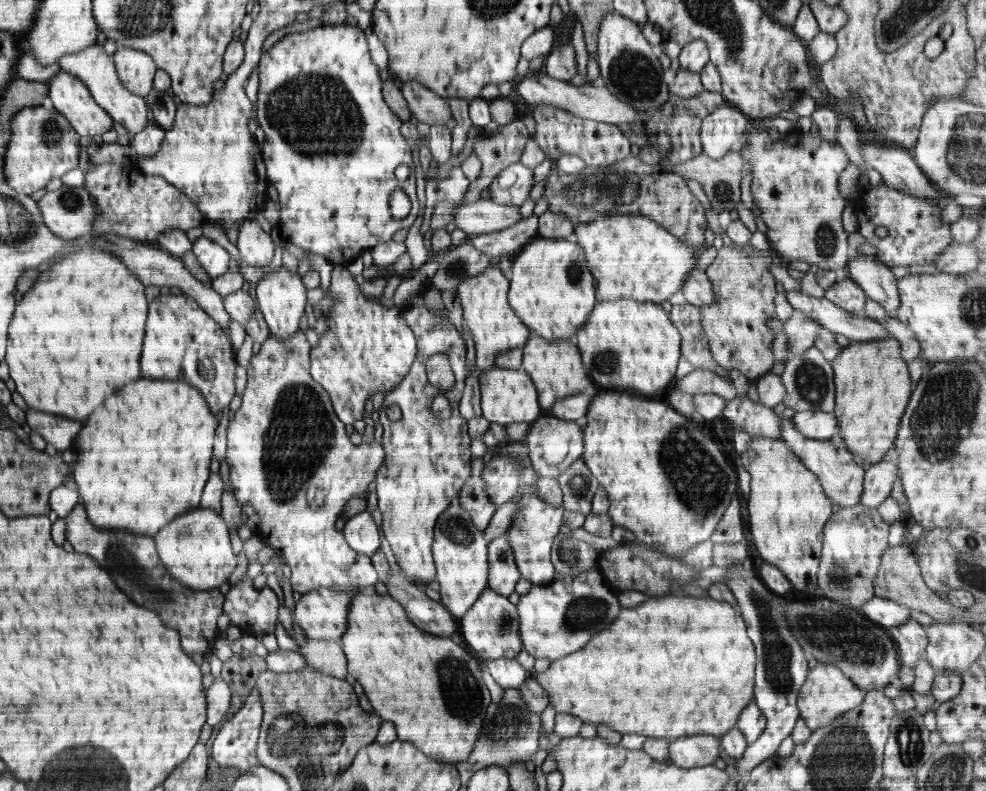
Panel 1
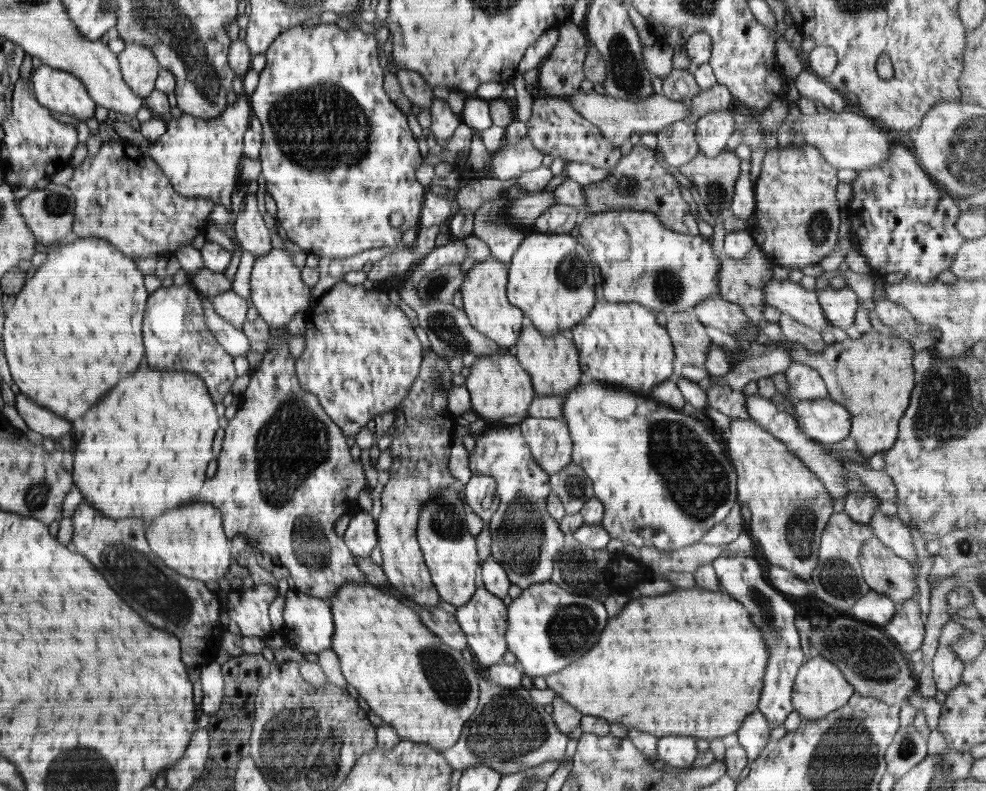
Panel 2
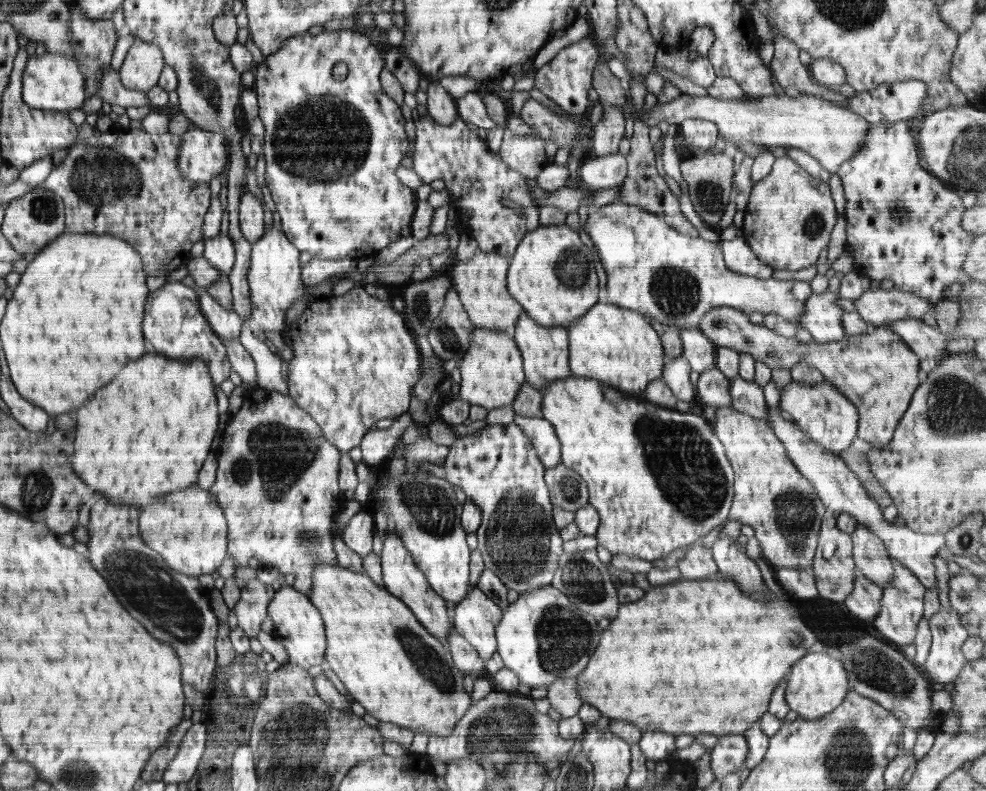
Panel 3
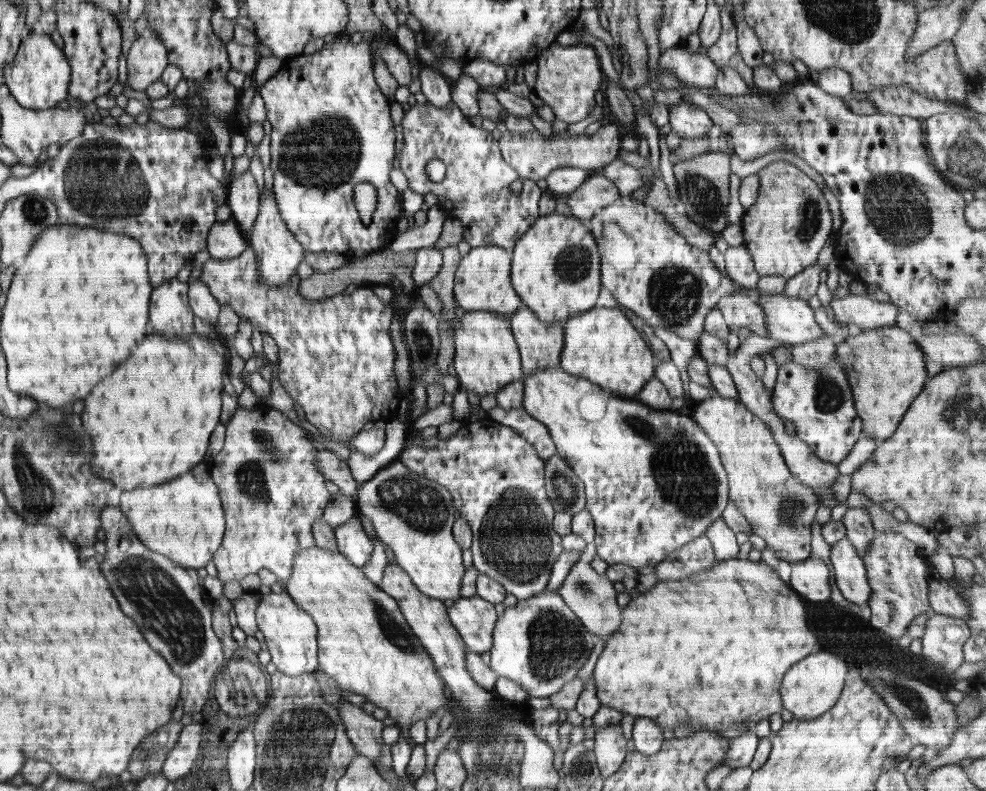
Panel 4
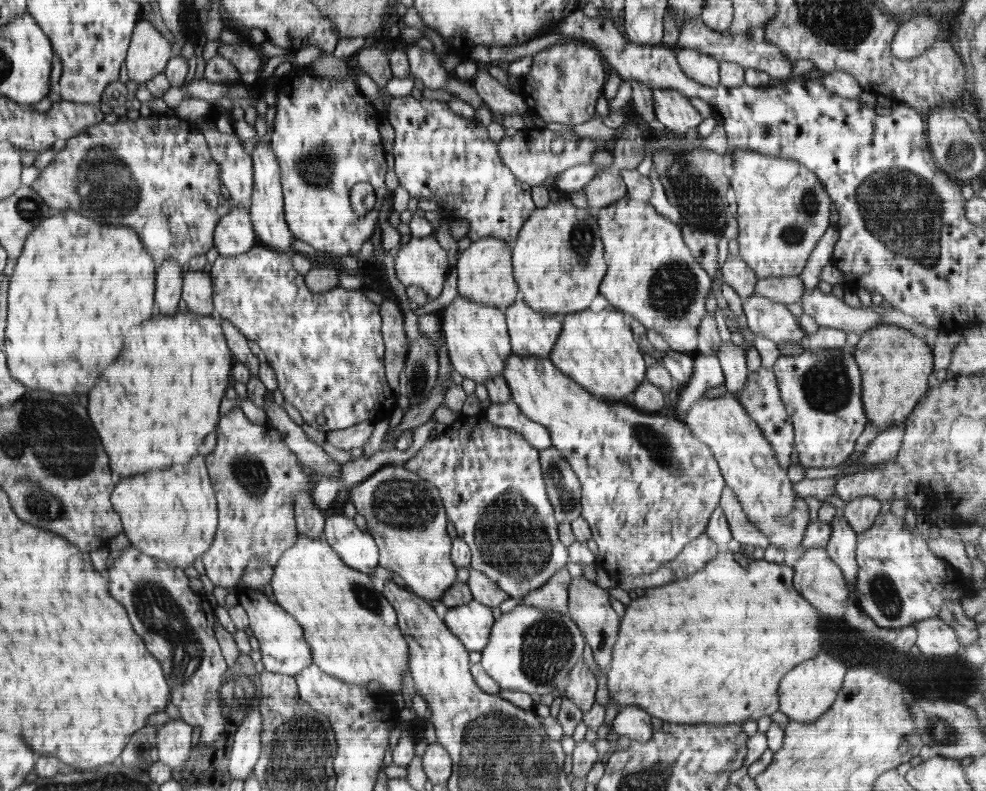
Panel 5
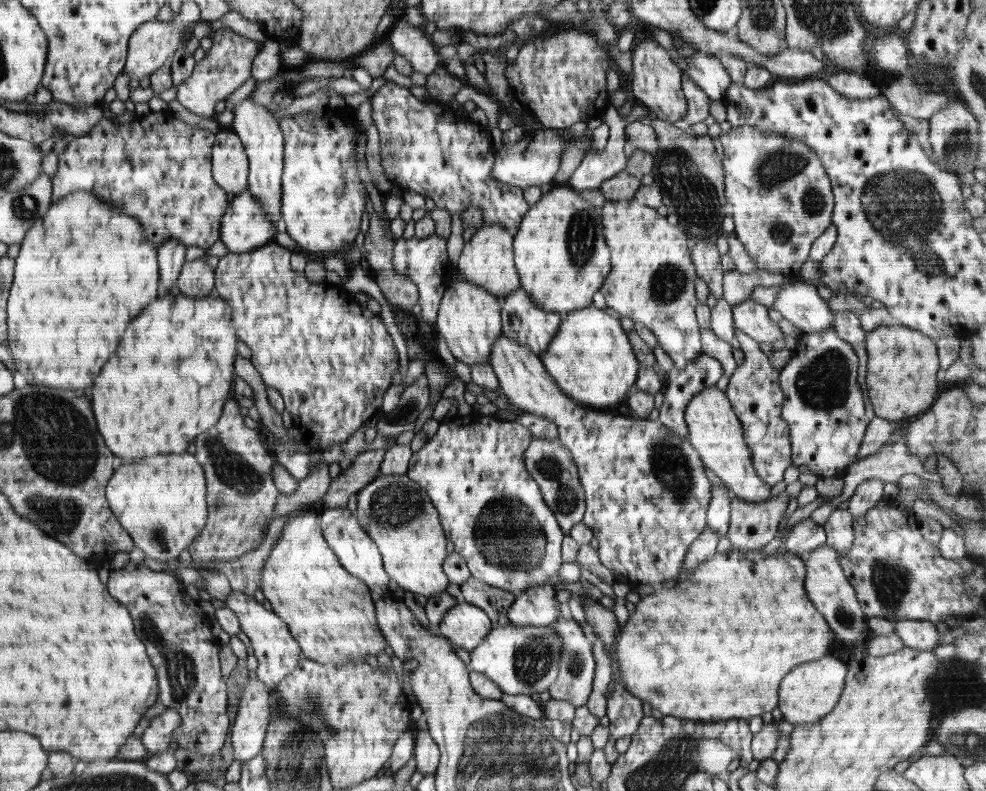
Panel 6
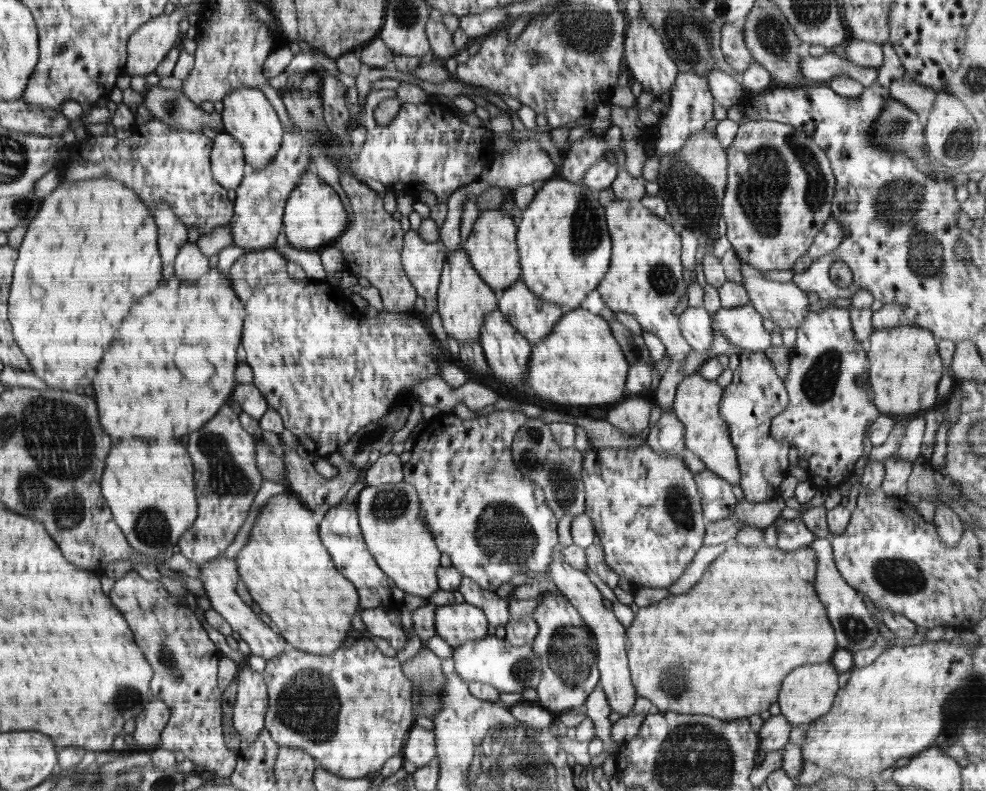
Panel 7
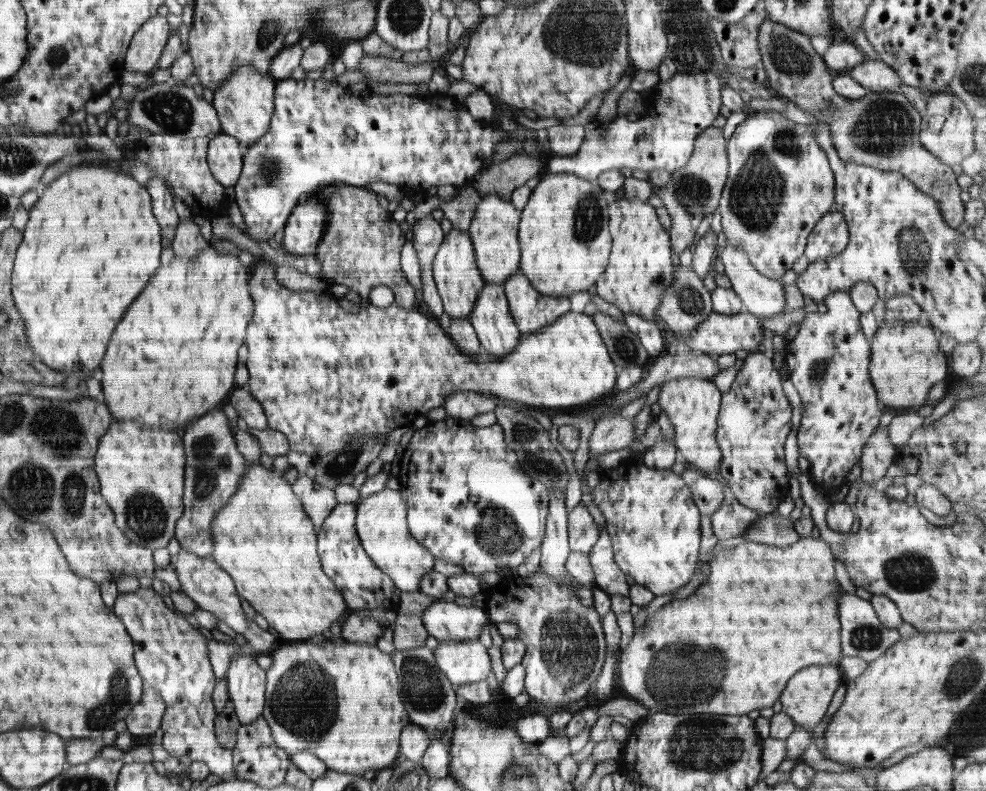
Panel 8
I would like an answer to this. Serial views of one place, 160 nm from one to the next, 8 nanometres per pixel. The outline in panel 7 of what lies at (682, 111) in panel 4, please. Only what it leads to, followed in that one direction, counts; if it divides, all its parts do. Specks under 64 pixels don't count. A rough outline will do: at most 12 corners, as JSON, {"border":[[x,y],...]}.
{"border":[[645,13],[632,17],[624,63],[649,92],[670,92],[676,64]]}

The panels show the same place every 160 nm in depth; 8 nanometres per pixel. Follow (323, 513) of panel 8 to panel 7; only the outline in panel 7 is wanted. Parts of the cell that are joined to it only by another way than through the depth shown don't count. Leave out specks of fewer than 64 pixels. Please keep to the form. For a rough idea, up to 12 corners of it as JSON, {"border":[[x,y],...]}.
{"border":[[285,450],[288,491],[313,512],[340,504],[362,471],[337,452],[326,479],[299,450]]}

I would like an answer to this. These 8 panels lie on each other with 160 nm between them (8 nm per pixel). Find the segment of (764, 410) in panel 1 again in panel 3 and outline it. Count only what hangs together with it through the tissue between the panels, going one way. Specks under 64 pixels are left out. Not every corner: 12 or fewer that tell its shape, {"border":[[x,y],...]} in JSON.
{"border":[[719,368],[700,373],[696,392],[713,407],[732,407],[730,380]]}

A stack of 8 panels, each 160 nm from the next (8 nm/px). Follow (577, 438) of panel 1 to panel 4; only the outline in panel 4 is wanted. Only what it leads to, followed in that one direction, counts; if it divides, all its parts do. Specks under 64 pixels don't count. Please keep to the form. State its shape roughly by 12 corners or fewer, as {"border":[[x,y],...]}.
{"border":[[524,407],[487,410],[490,419],[513,428],[543,461],[557,452],[547,426]]}

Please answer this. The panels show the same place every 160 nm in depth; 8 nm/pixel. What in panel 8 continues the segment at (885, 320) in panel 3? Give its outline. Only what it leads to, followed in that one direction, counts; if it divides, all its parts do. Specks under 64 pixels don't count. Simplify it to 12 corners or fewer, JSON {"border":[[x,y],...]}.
{"border":[[726,244],[720,261],[744,312],[786,313],[784,285]]}

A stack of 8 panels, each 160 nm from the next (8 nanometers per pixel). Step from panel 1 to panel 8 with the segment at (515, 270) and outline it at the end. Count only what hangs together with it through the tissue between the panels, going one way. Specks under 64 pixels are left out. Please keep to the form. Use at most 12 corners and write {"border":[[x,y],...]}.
{"border":[[577,174],[539,180],[519,272],[568,297],[602,279],[610,199]]}

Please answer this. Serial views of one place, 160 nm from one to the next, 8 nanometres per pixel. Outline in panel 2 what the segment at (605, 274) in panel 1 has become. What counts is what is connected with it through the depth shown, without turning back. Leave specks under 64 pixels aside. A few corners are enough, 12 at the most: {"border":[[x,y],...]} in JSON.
{"border":[[587,214],[596,296],[670,316],[720,295],[712,242]]}

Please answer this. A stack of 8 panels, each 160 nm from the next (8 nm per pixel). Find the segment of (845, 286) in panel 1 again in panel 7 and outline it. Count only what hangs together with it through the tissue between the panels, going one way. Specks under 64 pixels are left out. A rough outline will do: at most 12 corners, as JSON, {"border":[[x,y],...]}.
{"border":[[750,303],[720,308],[711,318],[713,336],[732,346],[763,352],[771,332]]}

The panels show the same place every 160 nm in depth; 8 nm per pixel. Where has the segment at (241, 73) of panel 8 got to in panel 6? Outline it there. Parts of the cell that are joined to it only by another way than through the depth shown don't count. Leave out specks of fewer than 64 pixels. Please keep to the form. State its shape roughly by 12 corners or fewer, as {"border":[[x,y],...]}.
{"border":[[235,105],[248,190],[282,223],[284,133],[266,106]]}

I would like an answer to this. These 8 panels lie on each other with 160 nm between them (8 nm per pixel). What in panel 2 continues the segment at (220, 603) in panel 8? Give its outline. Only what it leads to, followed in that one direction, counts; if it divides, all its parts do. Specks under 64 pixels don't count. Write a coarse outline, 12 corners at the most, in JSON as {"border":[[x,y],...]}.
{"border":[[285,595],[282,634],[303,655],[331,648],[328,600]]}

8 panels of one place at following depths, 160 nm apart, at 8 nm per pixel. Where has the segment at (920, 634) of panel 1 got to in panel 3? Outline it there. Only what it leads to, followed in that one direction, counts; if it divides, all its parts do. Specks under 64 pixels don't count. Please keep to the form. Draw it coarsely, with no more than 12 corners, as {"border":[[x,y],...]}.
{"border":[[891,558],[872,621],[898,647],[913,643],[927,589]]}

